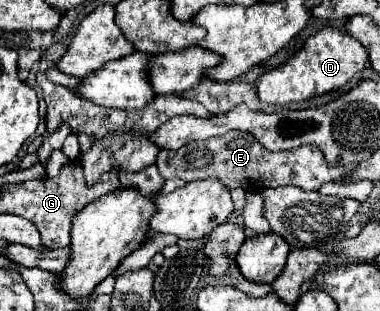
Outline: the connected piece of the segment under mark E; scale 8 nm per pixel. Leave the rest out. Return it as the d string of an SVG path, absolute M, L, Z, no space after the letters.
M231 131L219 137L211 137L205 141L191 141L179 151L161 149L155 161L163 179L179 177L183 181L197 181L205 177L215 177L223 181L229 189L243 187L243 189L267 189L267 187L283 187L295 185L305 191L319 189L327 181L339 181L347 175L345 167L327 165L323 153L315 145L301 145L299 149L289 151L267 151L251 133L247 131Z

